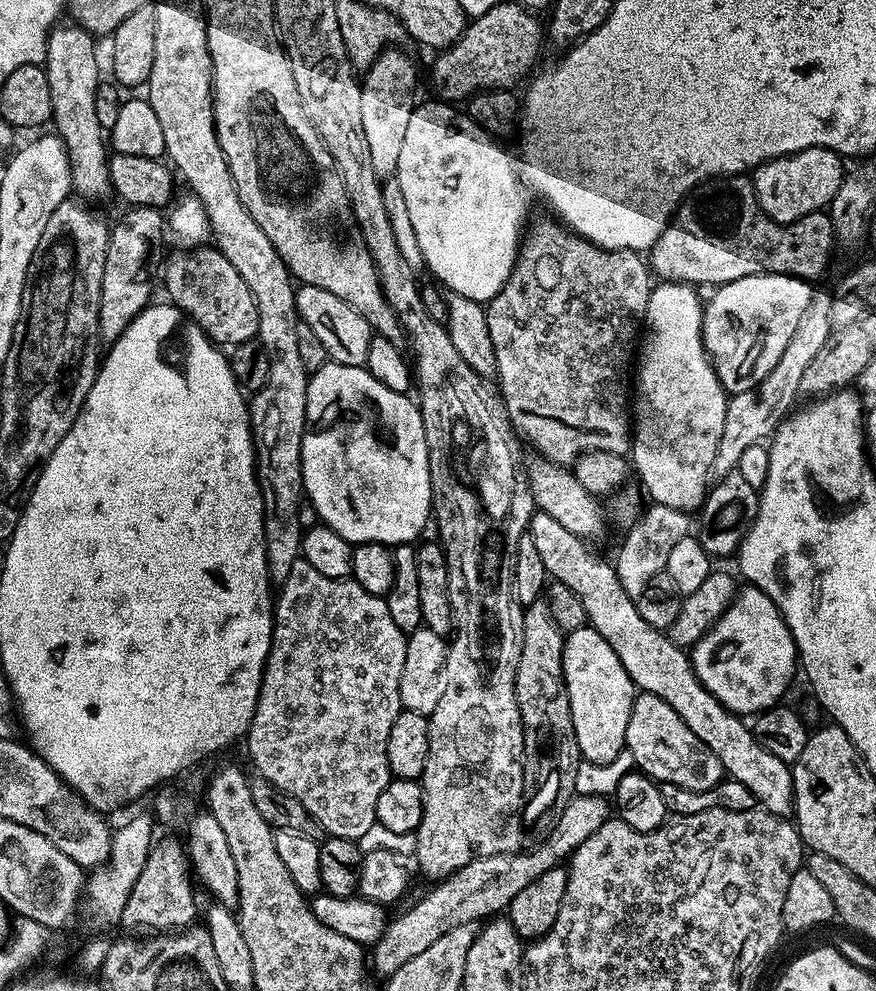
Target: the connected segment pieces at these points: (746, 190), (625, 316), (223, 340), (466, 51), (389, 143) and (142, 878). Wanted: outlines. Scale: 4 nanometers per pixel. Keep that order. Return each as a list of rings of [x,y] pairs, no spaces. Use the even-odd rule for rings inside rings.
[[[741,174],[705,183],[685,196],[672,223],[666,226],[666,230],[662,230],[658,242],[650,250],[650,268],[661,281],[693,286],[719,286],[738,278],[760,276],[763,272],[797,276],[800,280],[816,282],[832,260],[832,248],[832,219],[827,211],[811,212],[789,224],[774,222],[762,210],[751,179]]]
[[[533,219],[527,225],[520,241],[520,250],[516,253],[516,265],[506,282],[506,286],[502,286],[499,294],[493,300],[487,301],[486,304],[486,321],[490,328],[490,337],[497,358],[495,379],[500,380],[498,392],[504,399],[507,419],[513,429],[516,427],[540,451],[537,453],[543,459],[558,465],[572,466],[581,455],[592,451],[627,453],[632,447],[634,431],[633,425],[630,423],[630,369],[634,364],[634,349],[637,347],[638,337],[642,332],[642,321],[654,287],[653,273],[641,253],[628,252],[627,250],[607,252],[604,248],[582,238],[571,228],[564,227],[555,219],[535,220]]]
[[[192,246],[170,257],[164,268],[164,288],[168,291],[167,299],[193,320],[213,344],[235,346],[257,339],[258,306],[254,294],[250,294],[250,286],[242,282],[242,274],[226,262],[219,248]]]
[[[502,2],[486,10],[486,14],[475,17],[451,48],[445,48],[437,55],[440,57],[432,64],[433,90],[444,100],[463,101],[485,88],[515,89],[515,84],[537,67],[540,36],[542,40],[542,24],[525,8]]]
[[[389,47],[363,73],[362,127],[366,130],[366,146],[370,150],[370,162],[374,162],[377,177],[388,178],[398,166],[398,154],[402,154],[402,142],[406,142],[406,129],[410,114],[418,107],[416,100],[416,64],[401,49]]]
[[[157,839],[152,845],[152,853],[146,858],[146,866],[142,866],[142,874],[138,874],[138,882],[134,882],[134,890],[126,898],[126,906],[119,918],[121,925],[128,928],[137,928],[148,934],[171,934],[183,930],[193,923],[196,916],[196,892],[192,889],[194,876],[190,871],[188,853],[181,841]]]

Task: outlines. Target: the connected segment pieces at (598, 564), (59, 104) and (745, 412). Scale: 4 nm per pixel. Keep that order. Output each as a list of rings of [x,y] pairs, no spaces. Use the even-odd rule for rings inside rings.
[[[539,510],[533,511],[528,535],[532,537],[534,546],[542,558],[542,566],[546,566],[549,577],[553,581],[568,586],[581,600],[585,608],[587,623],[606,642],[610,642],[610,650],[618,654],[618,662],[630,674],[632,683],[640,692],[649,692],[662,702],[666,702],[698,734],[698,738],[714,754],[718,754],[718,762],[722,762],[725,773],[731,779],[742,782],[750,794],[754,794],[757,805],[765,812],[785,818],[793,815],[794,786],[792,770],[782,758],[774,758],[770,750],[762,750],[754,738],[751,727],[735,712],[724,708],[706,686],[696,677],[692,661],[685,649],[678,647],[661,629],[650,626],[642,614],[638,614],[636,600],[622,590],[622,582],[618,582],[618,574],[611,563],[608,564],[600,556],[595,556],[588,549],[587,539],[578,538],[565,529],[552,516]]]
[[[75,22],[64,23],[57,23],[48,35],[48,53],[42,67],[50,82],[51,123],[56,124],[55,135],[63,140],[72,167],[72,187],[81,192],[81,197],[89,196],[84,198],[92,201],[112,192],[108,174],[110,148],[106,143],[105,128],[98,126],[94,107],[94,98],[102,82],[100,60],[96,57],[97,41],[92,33]]]
[[[817,291],[812,297],[810,306],[806,314],[802,316],[802,322],[798,322],[798,330],[794,330],[794,338],[790,338],[790,343],[782,353],[782,358],[778,358],[778,366],[762,378],[762,382],[756,388],[751,388],[745,392],[735,393],[729,399],[726,406],[726,422],[722,426],[722,434],[718,442],[718,450],[714,454],[711,475],[719,478],[733,471],[742,458],[742,450],[767,441],[772,433],[780,427],[781,420],[785,419],[793,411],[796,396],[801,395],[802,373],[806,371],[806,366],[818,355],[818,350],[826,346],[828,337],[832,335],[834,325],[832,323],[832,297],[827,291]]]

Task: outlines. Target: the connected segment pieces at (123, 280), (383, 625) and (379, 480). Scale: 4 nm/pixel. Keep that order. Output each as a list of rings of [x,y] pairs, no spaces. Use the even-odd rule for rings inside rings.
[[[132,206],[120,216],[120,221],[111,225],[108,233],[108,249],[106,250],[106,266],[102,266],[102,294],[98,302],[98,326],[100,338],[104,342],[114,342],[130,326],[134,318],[143,308],[153,303],[152,296],[152,255],[160,248],[164,236],[166,240],[166,216],[159,208],[150,206]]]
[[[303,558],[296,560],[290,566],[290,574],[279,581],[278,595],[274,600],[274,619],[272,621],[272,653],[268,656],[268,664],[264,667],[264,680],[260,683],[260,697],[256,703],[256,713],[252,725],[247,730],[248,756],[256,767],[255,775],[259,779],[270,782],[280,792],[290,794],[310,810],[328,836],[337,836],[347,840],[358,841],[376,823],[376,807],[382,790],[386,790],[388,781],[393,779],[392,771],[388,769],[386,758],[386,742],[390,742],[390,726],[394,726],[394,718],[402,710],[400,702],[400,683],[402,682],[402,662],[406,662],[406,646],[408,636],[398,630],[394,618],[390,618],[390,606],[383,596],[375,596],[354,579],[339,580],[326,578],[326,574],[318,574],[310,562]]]
[[[327,362],[314,373],[311,373],[308,378],[308,389],[306,390],[306,422],[304,423],[304,437],[302,438],[302,478],[304,479],[304,491],[308,501],[316,507],[316,513],[320,516],[323,523],[328,524],[338,534],[342,534],[342,538],[346,538],[352,545],[365,544],[366,542],[378,542],[379,544],[386,544],[395,546],[397,544],[411,544],[419,541],[425,535],[424,527],[433,519],[434,505],[432,503],[431,490],[431,476],[430,476],[430,462],[428,461],[428,450],[426,442],[426,434],[423,428],[423,418],[421,416],[417,401],[415,399],[407,400],[409,397],[403,392],[395,392],[386,386],[382,386],[382,382],[378,382],[378,378],[374,378],[367,370],[367,367],[359,368],[358,366],[346,366],[345,364],[337,364],[335,362]]]

